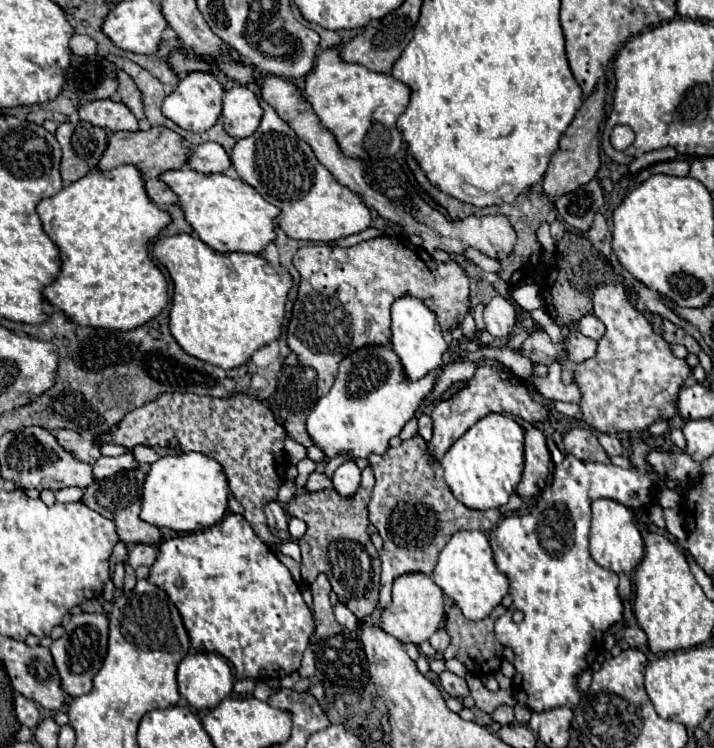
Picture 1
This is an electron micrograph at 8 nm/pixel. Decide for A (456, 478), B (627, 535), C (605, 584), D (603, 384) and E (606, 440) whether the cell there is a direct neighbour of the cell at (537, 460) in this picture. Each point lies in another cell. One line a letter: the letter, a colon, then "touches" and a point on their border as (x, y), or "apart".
A: touches (523, 462)
B: apart
C: touches (547, 483)
D: apart
E: apart

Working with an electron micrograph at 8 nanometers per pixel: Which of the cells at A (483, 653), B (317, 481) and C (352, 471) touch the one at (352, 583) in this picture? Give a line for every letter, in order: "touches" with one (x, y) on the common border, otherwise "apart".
A: apart
B: touches (319, 490)
C: touches (354, 493)

